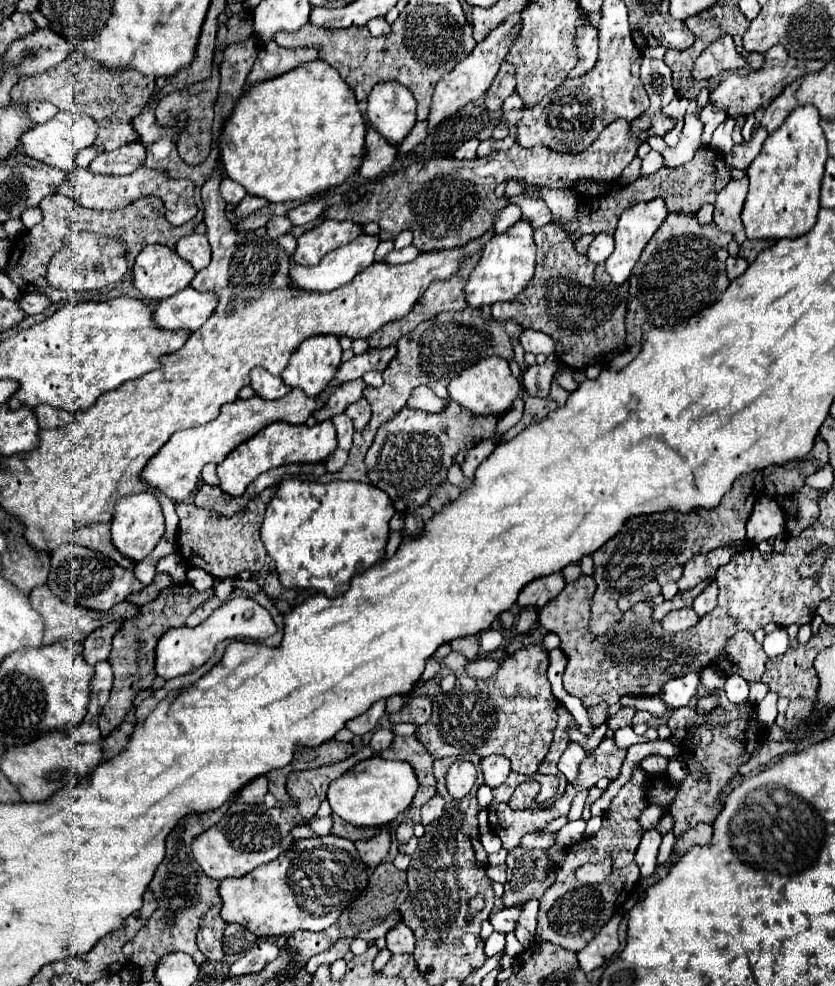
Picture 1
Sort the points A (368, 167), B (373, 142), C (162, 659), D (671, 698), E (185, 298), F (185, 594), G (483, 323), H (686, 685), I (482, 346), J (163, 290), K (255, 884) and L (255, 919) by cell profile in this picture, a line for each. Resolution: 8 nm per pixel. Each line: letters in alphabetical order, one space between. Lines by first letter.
A B
C
D H
E
F
G I
J
K L

